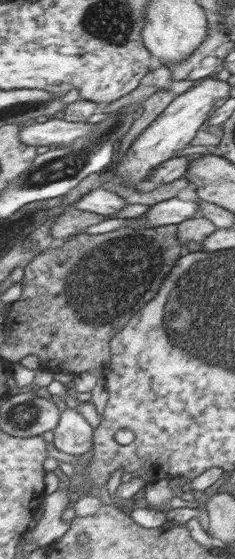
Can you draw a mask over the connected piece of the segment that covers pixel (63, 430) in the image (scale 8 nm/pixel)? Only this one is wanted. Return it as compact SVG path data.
M75 409L62 412L58 425L50 433L54 435L52 447L68 455L83 455L94 447L95 431Z

